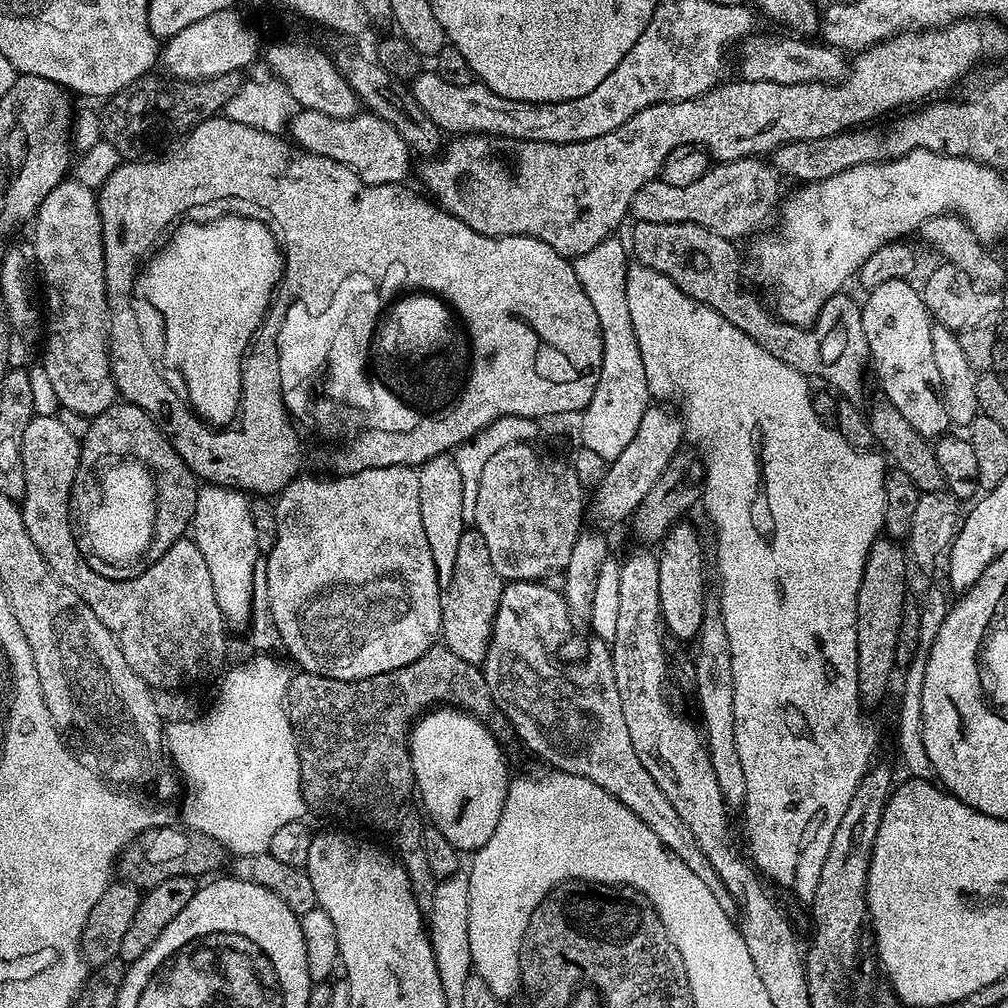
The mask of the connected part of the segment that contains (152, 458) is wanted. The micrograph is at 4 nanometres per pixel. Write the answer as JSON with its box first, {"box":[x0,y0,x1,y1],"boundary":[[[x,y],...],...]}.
{"box":[71,402,197,580],"boundary":[[[117,402],[101,416],[91,417],[80,445],[80,469],[76,472],[75,491],[92,492],[96,488],[96,505],[92,509],[71,509],[76,545],[90,570],[102,574],[102,578],[129,580],[158,562],[158,558],[162,558],[162,554],[166,554],[166,550],[189,531],[197,487],[197,477],[170,447],[155,420],[138,406]]]}

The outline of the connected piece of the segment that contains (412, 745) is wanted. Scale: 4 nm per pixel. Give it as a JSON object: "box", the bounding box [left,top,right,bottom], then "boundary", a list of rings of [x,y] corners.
{"box":[406,722,506,854],"boundary":[[[425,722],[413,723],[412,727],[408,729],[408,734],[406,737],[406,743],[408,745],[408,761],[410,762],[410,766],[412,767],[412,778],[414,781],[415,791],[418,793],[418,800],[420,796],[421,802],[424,803],[425,809],[423,808],[423,811],[426,813],[426,816],[427,816],[426,811],[428,811],[428,816],[430,819],[432,819],[432,820],[429,820],[431,827],[436,828],[442,834],[442,838],[446,838],[446,842],[450,842],[450,846],[454,846],[456,849],[458,849],[458,851],[460,851],[460,853],[472,854],[476,852],[478,848],[486,845],[486,842],[489,841],[490,836],[494,832],[494,828],[496,824],[496,817],[502,814],[503,802],[505,798],[505,789],[506,789],[506,777],[504,778],[504,752],[502,749],[500,749],[499,742],[496,741],[494,737],[492,737],[492,735],[494,735],[493,731],[485,723],[482,723],[482,722],[468,722],[472,724],[424,724],[424,723]]]}

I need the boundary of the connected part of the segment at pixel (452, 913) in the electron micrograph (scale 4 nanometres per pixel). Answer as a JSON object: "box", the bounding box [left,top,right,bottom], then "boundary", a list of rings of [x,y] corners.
{"box":[426,872,472,1006],"boundary":[[[459,872],[439,880],[431,889],[430,906],[426,908],[426,931],[431,942],[435,965],[438,967],[439,982],[444,997],[450,1006],[455,1005],[465,980],[472,972],[470,944],[468,942],[467,875]]]}

